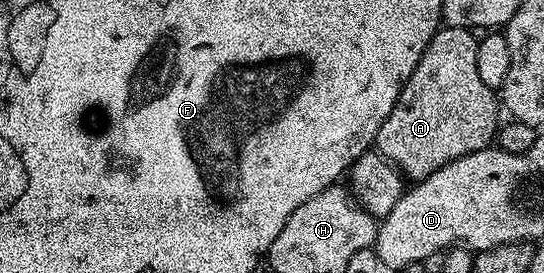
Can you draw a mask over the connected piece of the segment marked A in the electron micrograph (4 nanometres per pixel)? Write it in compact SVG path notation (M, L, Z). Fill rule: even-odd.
M443 25L439 28L428 48L424 48L424 56L420 56L420 64L408 76L403 84L398 102L392 108L388 120L380 124L380 132L376 149L384 155L387 162L410 180L421 180L432 176L432 172L440 172L444 164L452 164L452 160L460 160L460 156L468 156L472 152L487 149L495 141L500 125L500 102L495 91L480 80L480 72L476 72L476 48L478 38L464 28Z

